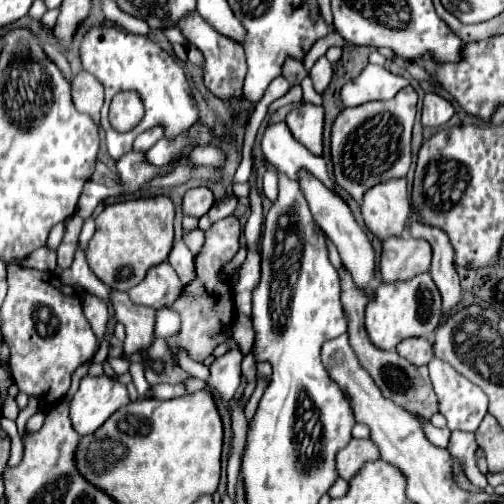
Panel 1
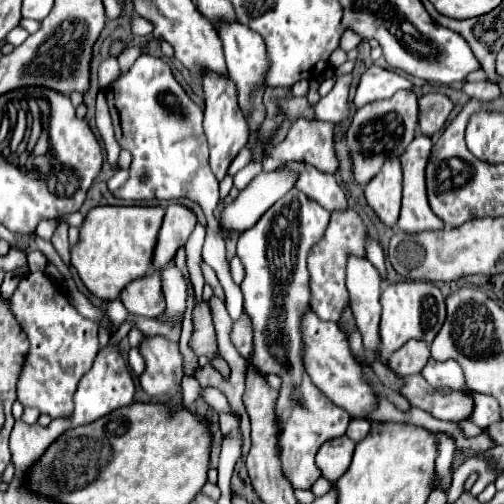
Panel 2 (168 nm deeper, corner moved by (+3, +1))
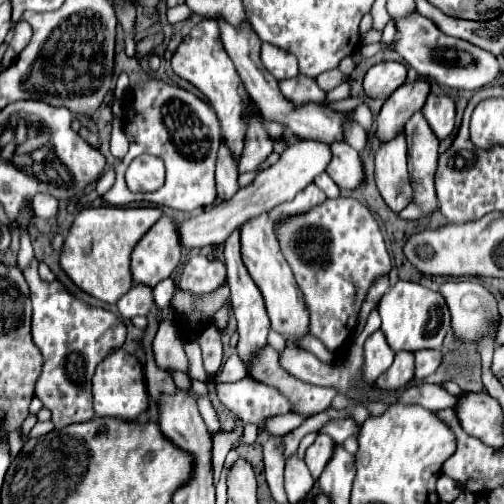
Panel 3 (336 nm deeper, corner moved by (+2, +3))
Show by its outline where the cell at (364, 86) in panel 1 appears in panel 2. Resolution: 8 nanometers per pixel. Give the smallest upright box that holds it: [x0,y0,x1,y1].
[354,65,412,107]

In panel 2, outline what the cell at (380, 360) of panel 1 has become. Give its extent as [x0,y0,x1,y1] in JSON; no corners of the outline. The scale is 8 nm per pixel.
[400,375,472,421]

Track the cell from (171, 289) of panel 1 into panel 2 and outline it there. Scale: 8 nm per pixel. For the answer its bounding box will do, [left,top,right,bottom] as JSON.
[120,271,166,317]

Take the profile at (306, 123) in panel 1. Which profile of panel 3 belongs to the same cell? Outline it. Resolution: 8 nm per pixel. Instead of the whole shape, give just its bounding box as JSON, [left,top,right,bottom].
[325,141,363,189]

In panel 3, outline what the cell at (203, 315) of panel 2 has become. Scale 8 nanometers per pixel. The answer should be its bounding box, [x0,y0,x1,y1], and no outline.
[212,417,245,483]

